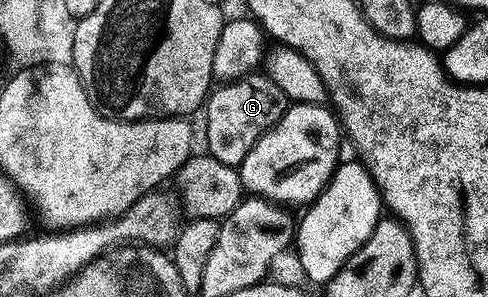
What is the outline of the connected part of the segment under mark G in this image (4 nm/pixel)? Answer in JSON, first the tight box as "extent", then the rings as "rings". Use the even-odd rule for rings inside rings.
{"extent":[203,72,287,167],"rings":[[[254,72],[246,74],[244,78],[235,78],[218,85],[210,93],[203,106],[203,115],[205,114],[205,142],[209,145],[207,147],[208,153],[223,164],[240,167],[242,160],[247,156],[247,152],[251,152],[251,148],[256,142],[285,115],[286,109],[287,99],[285,94],[264,73]]]}

